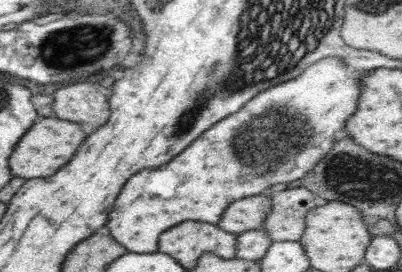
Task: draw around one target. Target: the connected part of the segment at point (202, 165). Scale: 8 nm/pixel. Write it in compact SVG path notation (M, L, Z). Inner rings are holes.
M324 57L306 69L298 77L268 87L245 103L240 111L224 117L208 131L204 131L186 151L160 169L146 169L128 179L120 197L114 203L114 211L108 217L108 229L118 243L132 253L158 251L158 237L162 231L182 221L204 221L217 225L224 209L234 201L263 194L273 185L288 185L300 181L320 159L332 151L332 141L344 133L344 125L352 113L356 113L360 101L361 79L364 71L351 69L341 57Z

